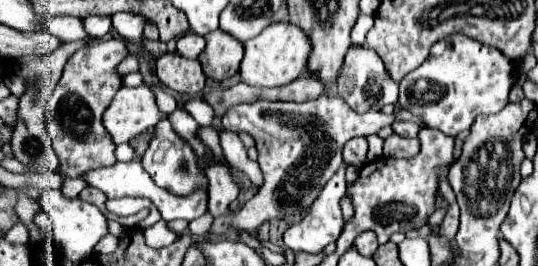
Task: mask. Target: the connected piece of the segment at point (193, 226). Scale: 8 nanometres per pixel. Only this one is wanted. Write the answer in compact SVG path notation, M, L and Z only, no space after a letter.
M206 213L206 215L190 221L190 227L188 227L188 229L190 229L190 233L196 235L196 237L206 237L206 235L210 233L212 221L214 221L214 217L210 217L210 213Z

